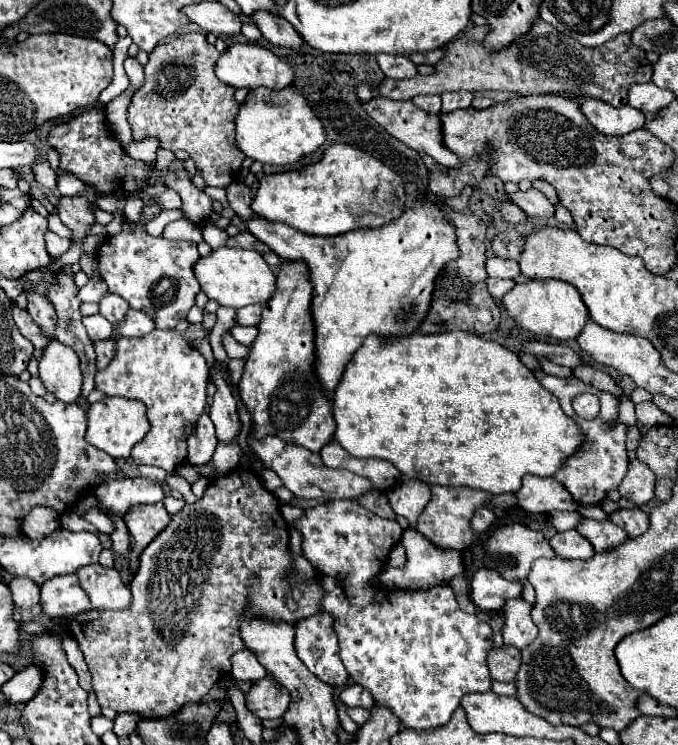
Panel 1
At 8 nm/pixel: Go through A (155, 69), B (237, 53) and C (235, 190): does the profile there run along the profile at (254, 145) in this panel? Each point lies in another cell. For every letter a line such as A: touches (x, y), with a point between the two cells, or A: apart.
A: touches (234, 134)
B: touches (271, 88)
C: apart

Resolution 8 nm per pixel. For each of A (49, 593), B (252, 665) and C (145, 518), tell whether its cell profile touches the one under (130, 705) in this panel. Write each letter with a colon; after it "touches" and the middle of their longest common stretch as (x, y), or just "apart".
A: touches (76, 614)
B: touches (231, 658)
C: touches (149, 543)

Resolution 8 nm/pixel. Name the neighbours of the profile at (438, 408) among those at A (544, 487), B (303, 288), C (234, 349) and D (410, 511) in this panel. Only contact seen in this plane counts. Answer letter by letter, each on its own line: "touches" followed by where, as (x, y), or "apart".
A: touches (535, 475)
B: touches (333, 416)
C: apart
D: touches (418, 479)

